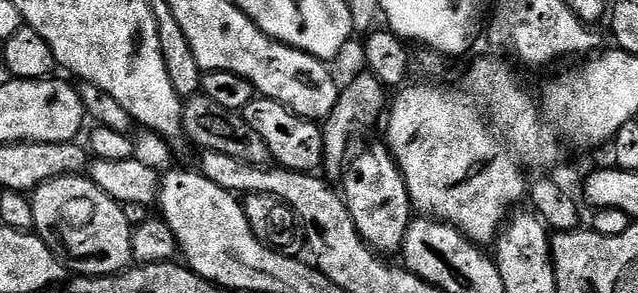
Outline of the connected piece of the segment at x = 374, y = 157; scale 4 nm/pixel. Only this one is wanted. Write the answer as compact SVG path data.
M380 143L373 144L368 151L361 152L359 156L356 154L350 160L349 170L342 180L341 194L353 217L353 225L357 225L359 236L372 251L383 257L391 257L394 251L396 254L403 250L403 242L413 218L413 204L405 177L395 164L394 156Z

